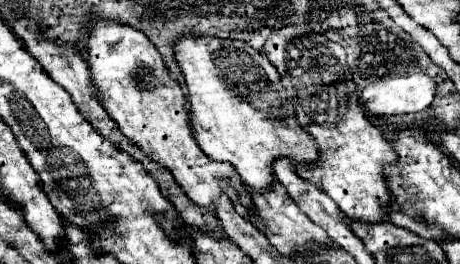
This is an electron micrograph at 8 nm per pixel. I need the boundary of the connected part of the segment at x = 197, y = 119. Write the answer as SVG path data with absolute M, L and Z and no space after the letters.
M186 37L184 41L180 41L180 45L176 47L176 61L184 73L184 79L186 79L186 85L188 85L188 105L190 105L190 121L192 121L192 131L196 135L196 141L200 143L200 149L212 159L212 161L228 161L230 165L236 167L238 175L242 177L242 181L252 187L254 191L266 191L272 187L274 183L274 163L282 157L288 159L290 165L296 165L296 163L314 163L318 159L318 145L314 141L314 137L298 125L296 121L296 109L294 105L290 103L288 99L288 93L282 85L282 77L280 73L276 71L276 67L268 61L268 57L264 57L264 53L252 49L248 43L244 41L234 41L234 39L216 39L216 37Z

